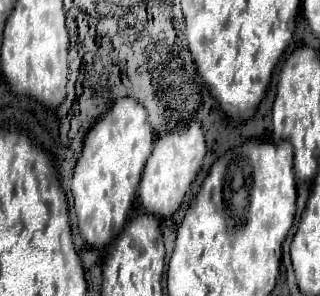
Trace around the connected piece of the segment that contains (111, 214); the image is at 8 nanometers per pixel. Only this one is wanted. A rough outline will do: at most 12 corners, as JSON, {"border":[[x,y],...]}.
{"border":[[122,98],[88,132],[72,178],[88,246],[106,248],[152,154],[146,108]]}

